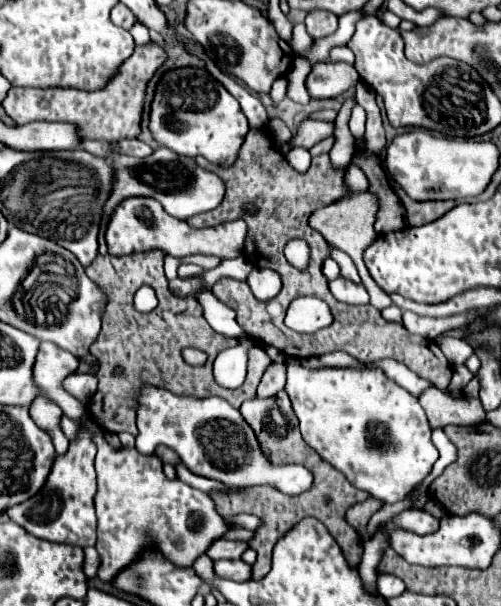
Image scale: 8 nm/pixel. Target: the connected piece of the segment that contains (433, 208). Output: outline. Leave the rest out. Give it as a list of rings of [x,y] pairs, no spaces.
[[[393,182],[393,186],[395,186],[397,194],[401,196],[403,206],[405,206],[405,210],[407,210],[407,222],[409,222],[409,226],[429,224],[429,222],[441,218],[445,212],[448,212],[457,204],[455,200],[415,202],[415,200],[411,200],[395,182]]]

